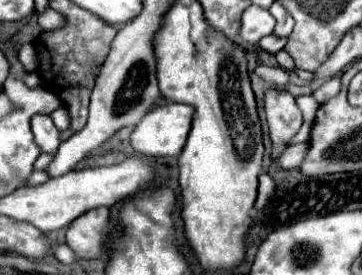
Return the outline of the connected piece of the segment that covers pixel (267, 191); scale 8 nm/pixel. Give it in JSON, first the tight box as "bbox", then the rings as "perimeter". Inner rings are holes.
{"bbox":[255,173,275,209],"perimeter":[[[267,173],[259,175],[259,195],[255,201],[255,209],[263,209],[267,205],[267,201],[273,197],[275,193],[275,183]]]}

